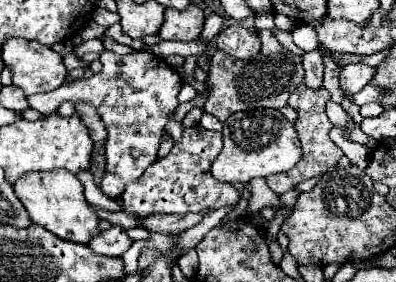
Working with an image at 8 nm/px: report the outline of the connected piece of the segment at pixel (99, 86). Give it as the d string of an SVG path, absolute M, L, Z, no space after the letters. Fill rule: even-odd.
M106 50L100 54L100 60L104 64L102 72L76 82L64 82L60 88L46 94L32 94L28 96L28 104L40 114L50 114L58 110L64 100L90 102L98 110L108 130L106 176L102 178L100 188L106 196L118 198L124 192L124 186L128 182L138 180L142 172L156 160L164 126L170 114L180 104L178 92L182 88L182 78L172 66L168 66L162 58L150 52L134 52L128 56L120 56Z

